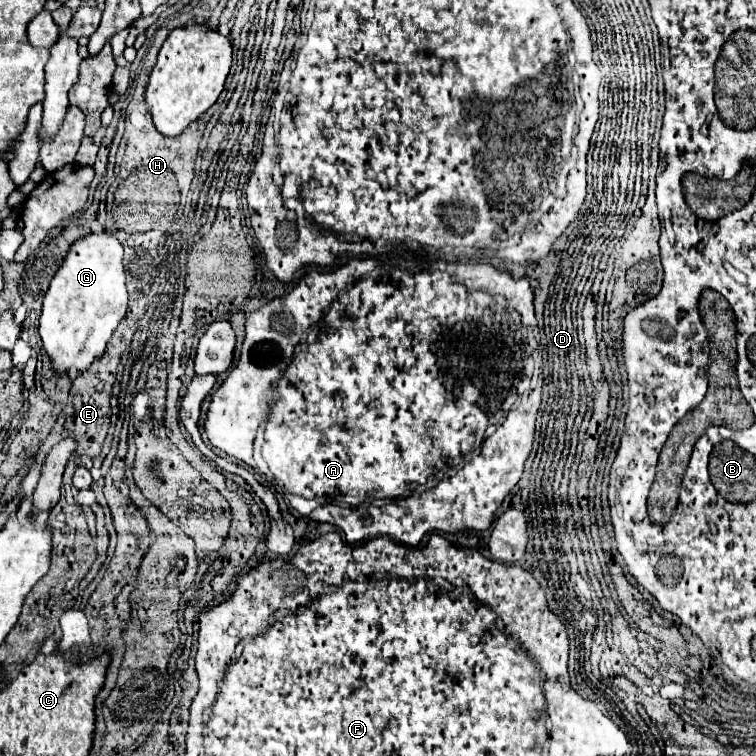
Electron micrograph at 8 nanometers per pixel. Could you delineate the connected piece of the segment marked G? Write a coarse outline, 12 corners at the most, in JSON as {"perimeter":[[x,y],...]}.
{"perimeter":[[75,240],[39,320],[57,372],[89,368],[125,318],[121,242]]}

